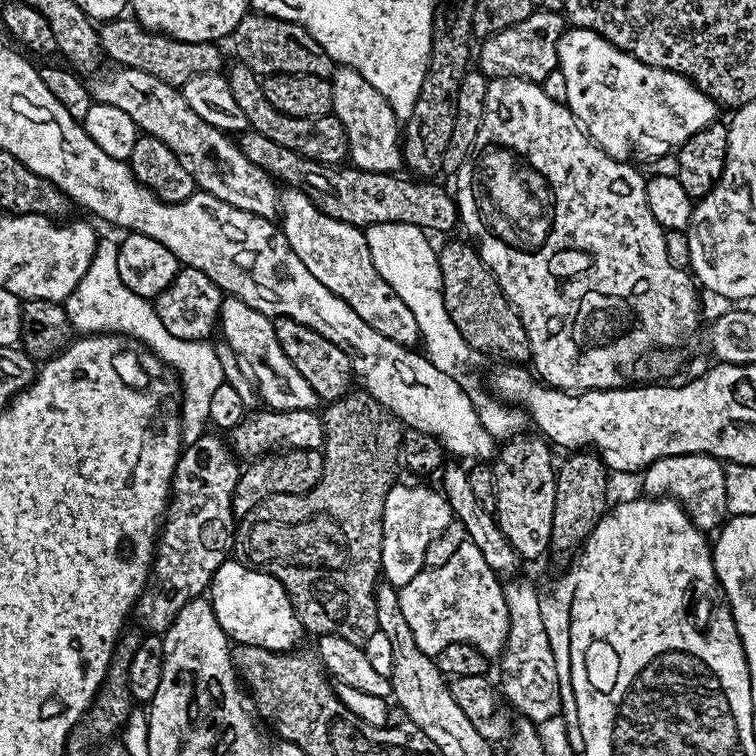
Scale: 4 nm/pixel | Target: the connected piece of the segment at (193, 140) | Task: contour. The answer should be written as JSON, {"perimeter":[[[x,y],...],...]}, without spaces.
{"perimeter":[[[119,66],[111,70],[113,72],[104,72],[87,81],[93,101],[118,106],[118,110],[134,118],[143,135],[166,142],[166,146],[174,150],[174,158],[186,166],[199,191],[214,194],[214,198],[230,202],[230,206],[238,210],[258,214],[267,220],[272,220],[280,212],[277,181],[252,164],[229,133],[198,118],[181,89],[162,82],[162,78],[154,78],[154,74],[146,74],[146,70]]]}

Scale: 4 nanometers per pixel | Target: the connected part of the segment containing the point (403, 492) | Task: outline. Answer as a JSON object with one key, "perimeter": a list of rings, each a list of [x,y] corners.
{"perimeter":[[[393,483],[383,506],[383,556],[380,563],[385,581],[399,589],[406,586],[414,574],[424,571],[426,548],[453,520],[452,510],[443,491]]]}

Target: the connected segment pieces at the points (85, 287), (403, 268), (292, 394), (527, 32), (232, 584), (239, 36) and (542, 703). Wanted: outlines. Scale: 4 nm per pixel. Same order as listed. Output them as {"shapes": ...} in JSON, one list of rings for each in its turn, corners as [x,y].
{"shapes":[[[[101,239],[95,256],[83,275],[82,282],[64,302],[67,317],[73,331],[80,334],[117,334],[140,343],[167,366],[176,371],[180,385],[181,443],[188,447],[205,435],[209,427],[211,397],[224,383],[222,362],[218,359],[215,345],[209,341],[175,338],[158,317],[155,305],[134,294],[118,273],[117,250],[119,243]]],[[[380,223],[371,225],[364,230],[364,237],[366,238],[371,261],[374,262],[375,269],[382,275],[383,280],[391,286],[392,293],[398,298],[402,298],[402,302],[406,302],[406,306],[410,306],[410,314],[414,314],[414,322],[418,322],[423,355],[428,357],[428,361],[431,364],[438,366],[438,370],[442,370],[442,374],[450,374],[464,387],[465,392],[467,392],[473,406],[476,408],[476,413],[482,422],[482,426],[486,426],[486,430],[492,435],[493,440],[497,442],[511,440],[512,437],[521,435],[525,431],[524,427],[529,427],[530,420],[523,408],[509,406],[488,392],[487,396],[480,389],[479,378],[474,373],[468,372],[468,363],[471,362],[472,356],[474,357],[474,349],[462,338],[458,326],[454,326],[450,314],[445,310],[438,252],[435,247],[432,249],[431,242],[424,236],[427,236],[425,229],[418,226],[410,226],[409,224]]],[[[236,296],[221,299],[219,307],[218,328],[221,333],[224,331],[223,343],[229,344],[234,350],[234,354],[255,384],[259,399],[263,403],[265,400],[268,403],[265,405],[273,412],[315,409],[318,398],[310,382],[306,382],[306,378],[298,374],[298,366],[294,366],[294,362],[286,358],[286,350],[282,350],[278,342],[273,317],[246,306],[246,302],[242,302]]],[[[533,10],[530,18],[518,22],[518,26],[510,26],[506,30],[498,30],[498,34],[485,36],[478,44],[479,71],[489,78],[513,76],[519,80],[529,80],[543,85],[544,79],[551,72],[557,71],[558,42],[564,37],[566,20],[559,12],[542,12]]],[[[234,558],[225,560],[212,575],[208,601],[218,624],[235,643],[254,645],[271,652],[288,652],[297,649],[301,638],[305,637],[303,624],[285,587],[272,575],[249,568]]],[[[249,11],[238,22],[232,32],[230,43],[236,47],[235,59],[246,65],[255,76],[281,76],[282,74],[302,74],[303,76],[331,77],[334,61],[322,50],[313,36],[294,22],[277,16],[265,16],[263,12]]],[[[518,582],[507,587],[505,598],[510,626],[499,661],[503,697],[507,703],[509,700],[513,709],[522,710],[521,715],[535,724],[559,715],[561,710],[558,670],[555,669],[553,650],[543,627],[540,597],[539,591],[536,592],[528,582]]]]}

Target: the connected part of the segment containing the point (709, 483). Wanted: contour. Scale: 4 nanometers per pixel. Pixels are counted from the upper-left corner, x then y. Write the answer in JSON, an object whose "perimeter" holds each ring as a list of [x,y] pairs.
{"perimeter":[[[694,453],[662,458],[643,470],[642,478],[649,497],[675,500],[684,507],[684,513],[692,519],[694,526],[705,534],[715,533],[729,519],[724,464],[712,456]]]}

